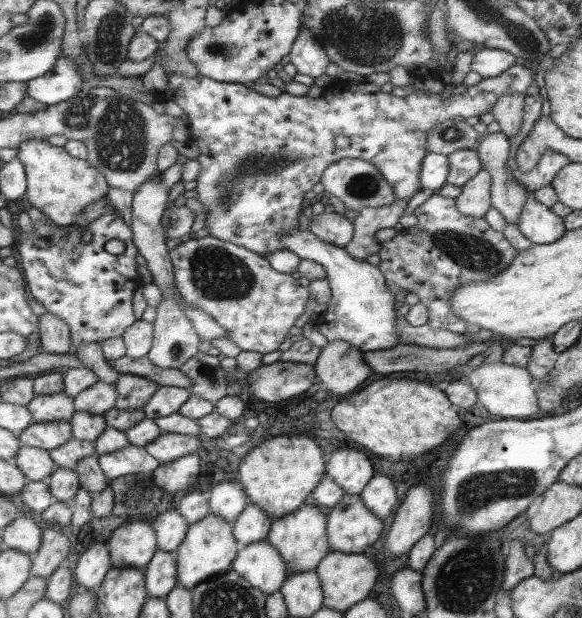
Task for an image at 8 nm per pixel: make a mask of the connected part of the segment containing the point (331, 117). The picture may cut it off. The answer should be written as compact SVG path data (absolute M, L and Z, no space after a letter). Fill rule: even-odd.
M512 64L507 70L504 70L493 78L483 78L480 79L475 85L470 86L464 92L453 91L446 98L441 97L439 93L435 93L433 90L421 91L420 94L412 93L412 89L406 92L403 97L397 97L391 95L391 93L383 93L379 87L373 83L368 83L366 80L364 82L354 81L351 86L341 86L341 92L333 94L328 87L323 89L323 94L317 98L309 98L301 94L289 94L280 93L275 97L265 96L259 92L255 92L249 88L249 85L239 84L235 82L219 82L213 80L212 78L207 78L204 76L197 76L193 78L186 78L177 74L177 72L167 72L168 80L165 88L163 89L163 94L167 100L173 100L175 104L185 112L188 121L188 143L193 143L195 148L199 150L199 156L197 161L199 163L199 172L196 175L194 191L197 193L194 198L197 202L205 208L205 222L204 228L207 228L207 234L213 236L213 238L219 238L221 241L231 242L237 246L243 246L247 250L251 250L255 254L265 255L269 252L275 252L275 250L283 250L283 243L279 241L279 238L283 234L289 234L293 228L298 228L299 212L302 211L301 200L303 200L303 194L307 191L311 191L313 185L320 182L321 174L325 168L327 168L332 162L337 162L340 158L361 158L367 162L371 162L375 168L378 168L379 174L382 174L382 178L391 186L395 198L399 200L409 200L413 194L417 191L423 190L420 186L419 181L419 168L421 168L421 160L425 154L427 154L427 149L425 149L425 134L427 130L431 130L435 124L443 122L443 120L449 120L455 118L455 116L463 116L467 118L468 116L480 116L481 114L488 112L492 108L492 104L503 92L517 92L517 94L525 95L525 90L529 88L529 84L533 79L533 74L531 70L524 64ZM335 136L347 136L349 138L349 145L344 148L337 148L333 145L333 138Z

